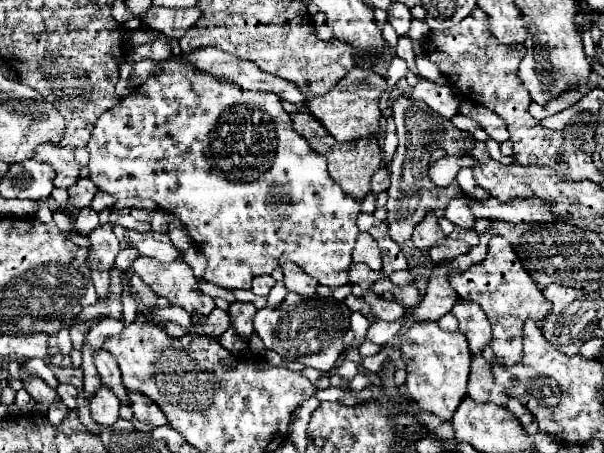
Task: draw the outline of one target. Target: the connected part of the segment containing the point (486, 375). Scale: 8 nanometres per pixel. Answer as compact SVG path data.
M482 354L472 356L472 368L470 368L470 380L468 380L468 396L476 402L492 402L496 406L508 404L508 390L500 388L494 382L490 364L484 360Z

